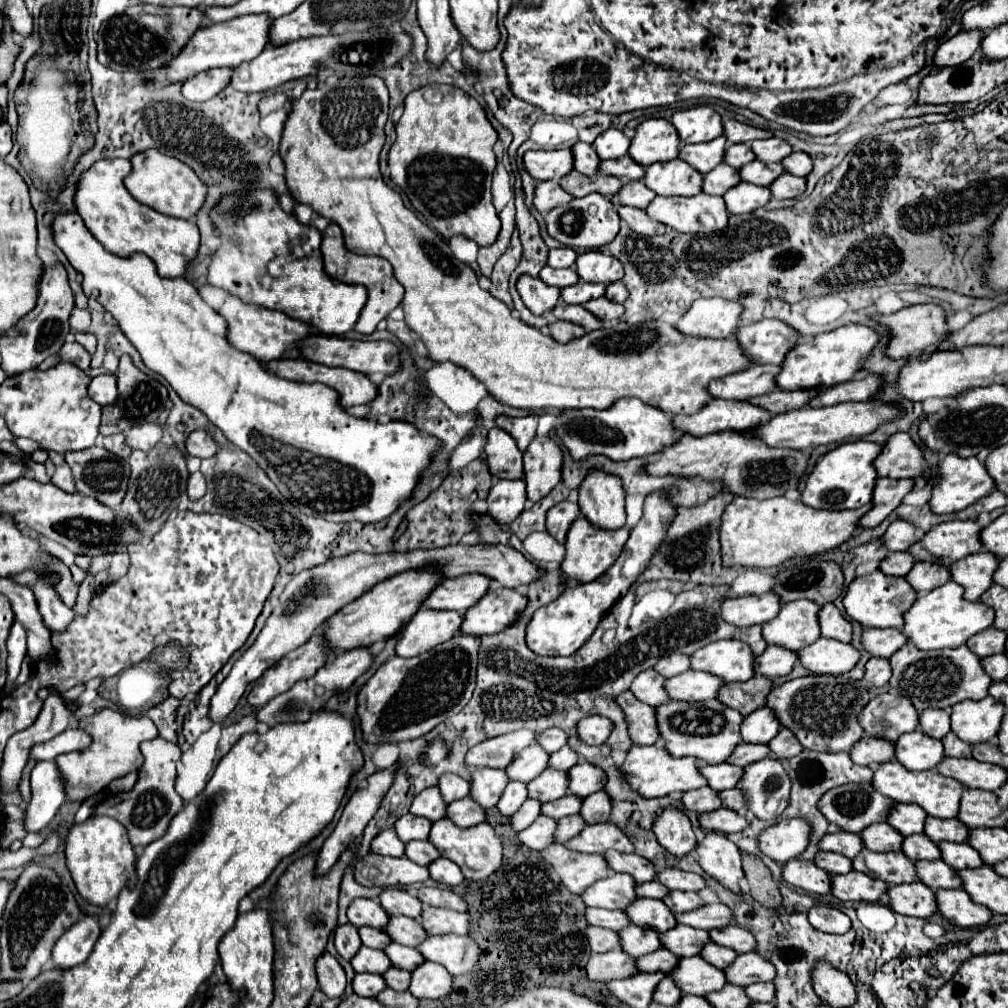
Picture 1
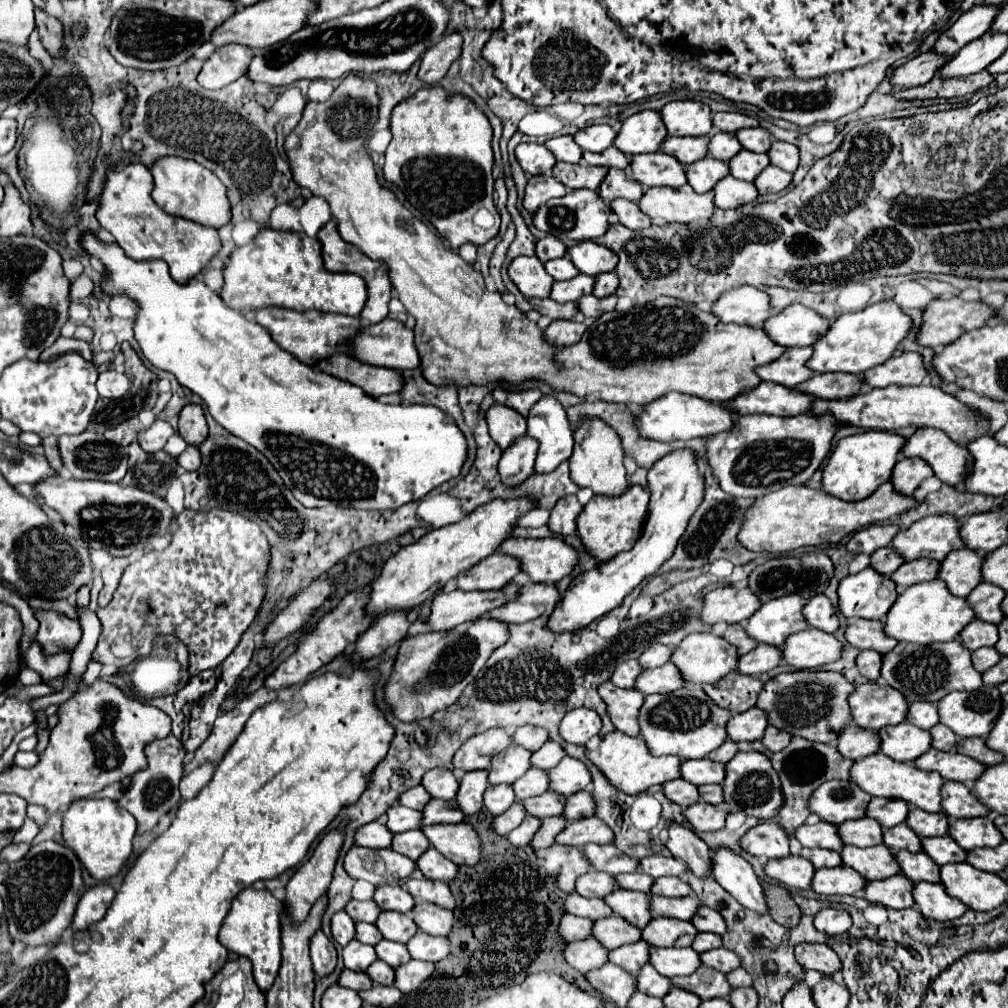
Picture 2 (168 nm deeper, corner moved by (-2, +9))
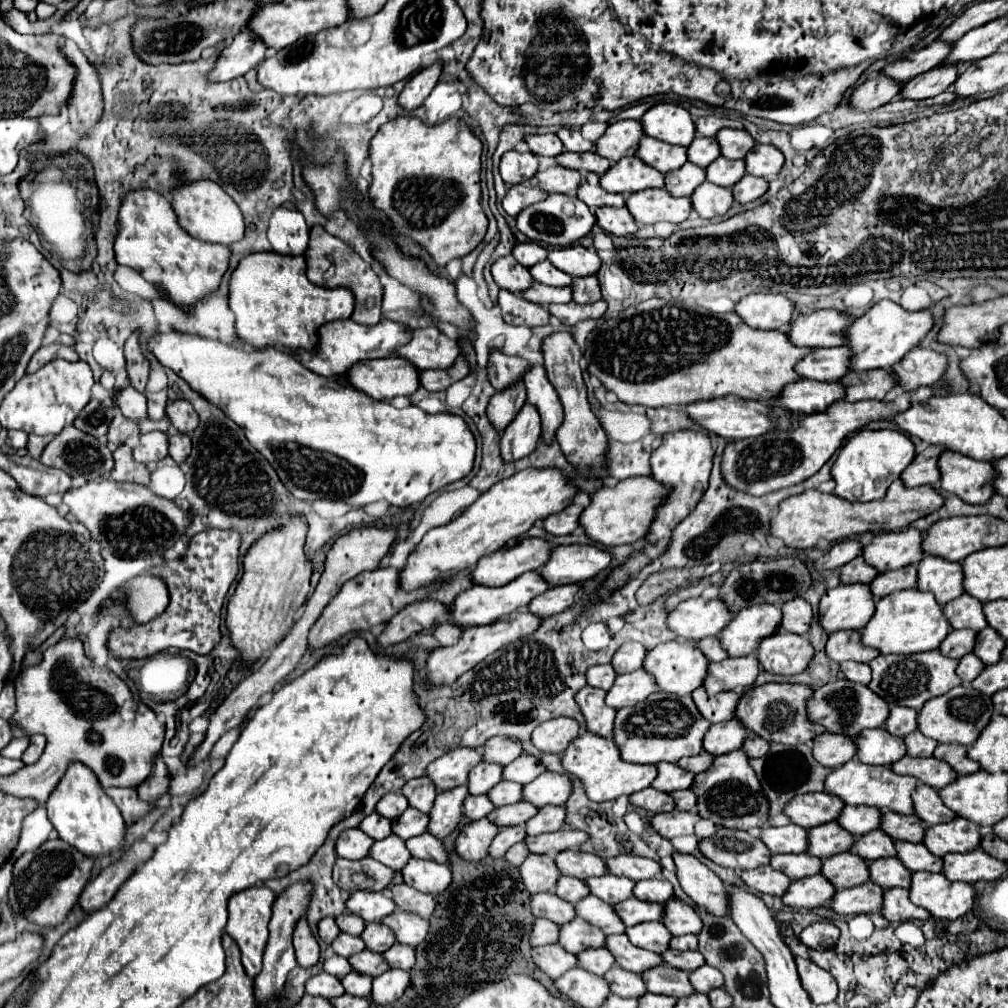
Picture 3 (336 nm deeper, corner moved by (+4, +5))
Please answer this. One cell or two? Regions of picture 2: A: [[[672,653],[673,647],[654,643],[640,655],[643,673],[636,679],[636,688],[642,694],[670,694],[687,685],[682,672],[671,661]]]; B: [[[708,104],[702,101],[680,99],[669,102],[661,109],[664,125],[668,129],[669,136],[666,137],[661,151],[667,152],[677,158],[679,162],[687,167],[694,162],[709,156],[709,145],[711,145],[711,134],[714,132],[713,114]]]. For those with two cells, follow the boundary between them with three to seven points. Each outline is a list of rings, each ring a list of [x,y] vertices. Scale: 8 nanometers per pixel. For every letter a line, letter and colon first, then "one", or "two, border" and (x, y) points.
A: two, border (671, 661), (657, 667), (643, 669)
B: two, border (710, 134), (698, 136), (669, 135)

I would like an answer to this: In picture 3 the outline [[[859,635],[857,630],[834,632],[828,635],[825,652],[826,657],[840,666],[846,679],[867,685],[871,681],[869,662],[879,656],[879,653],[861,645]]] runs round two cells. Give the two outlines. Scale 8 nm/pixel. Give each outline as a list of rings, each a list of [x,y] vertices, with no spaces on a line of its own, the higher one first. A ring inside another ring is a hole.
[[[839,630],[828,635],[825,644],[826,657],[838,665],[846,661],[869,664],[879,653],[861,645],[859,635],[857,630]]]
[[[846,661],[840,663],[839,666],[845,678],[852,682],[867,685],[871,681],[871,668],[869,664]]]

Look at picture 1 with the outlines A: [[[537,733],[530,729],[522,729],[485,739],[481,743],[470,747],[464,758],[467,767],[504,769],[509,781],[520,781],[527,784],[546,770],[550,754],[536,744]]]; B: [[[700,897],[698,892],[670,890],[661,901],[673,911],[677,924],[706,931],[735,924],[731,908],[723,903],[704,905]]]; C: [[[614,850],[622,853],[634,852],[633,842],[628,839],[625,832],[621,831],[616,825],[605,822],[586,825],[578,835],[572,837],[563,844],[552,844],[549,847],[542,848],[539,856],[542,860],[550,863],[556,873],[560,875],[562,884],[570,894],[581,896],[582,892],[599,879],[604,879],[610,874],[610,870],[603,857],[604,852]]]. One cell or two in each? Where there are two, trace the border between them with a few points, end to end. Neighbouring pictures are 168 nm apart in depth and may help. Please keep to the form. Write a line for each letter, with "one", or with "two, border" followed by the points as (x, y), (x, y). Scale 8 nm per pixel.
A: two, border (535, 744), (524, 747), (513, 757), (509, 765), (503, 768)
B: two, border (703, 905), (684, 913), (674, 914)
C: two, border (563, 844), (578, 852), (602, 854)

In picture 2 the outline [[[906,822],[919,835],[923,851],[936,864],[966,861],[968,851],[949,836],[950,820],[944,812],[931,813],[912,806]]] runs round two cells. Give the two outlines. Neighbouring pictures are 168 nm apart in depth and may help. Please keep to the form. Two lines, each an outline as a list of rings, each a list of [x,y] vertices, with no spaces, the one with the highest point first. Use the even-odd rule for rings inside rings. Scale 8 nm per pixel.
[[[912,806],[906,822],[912,830],[916,831],[920,839],[922,837],[949,835],[950,820],[942,811],[931,813]]]
[[[949,835],[922,837],[923,851],[932,858],[936,864],[959,863],[966,861],[968,851],[954,841]]]

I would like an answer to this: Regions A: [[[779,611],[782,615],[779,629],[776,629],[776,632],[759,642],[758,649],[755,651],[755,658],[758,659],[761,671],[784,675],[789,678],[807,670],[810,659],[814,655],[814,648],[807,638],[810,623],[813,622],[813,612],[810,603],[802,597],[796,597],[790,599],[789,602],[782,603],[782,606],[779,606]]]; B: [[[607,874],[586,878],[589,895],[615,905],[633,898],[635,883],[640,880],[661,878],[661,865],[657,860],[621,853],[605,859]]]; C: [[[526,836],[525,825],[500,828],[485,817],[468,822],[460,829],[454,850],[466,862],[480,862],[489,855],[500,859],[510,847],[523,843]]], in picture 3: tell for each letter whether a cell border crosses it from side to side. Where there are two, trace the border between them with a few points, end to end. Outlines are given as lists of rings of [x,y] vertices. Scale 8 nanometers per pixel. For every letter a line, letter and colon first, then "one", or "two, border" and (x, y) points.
A: two, border (779, 629), (793, 633), (806, 635)
B: two, border (607, 873), (629, 877), (635, 882)
C: two, border (500, 828), (487, 847), (489, 854)

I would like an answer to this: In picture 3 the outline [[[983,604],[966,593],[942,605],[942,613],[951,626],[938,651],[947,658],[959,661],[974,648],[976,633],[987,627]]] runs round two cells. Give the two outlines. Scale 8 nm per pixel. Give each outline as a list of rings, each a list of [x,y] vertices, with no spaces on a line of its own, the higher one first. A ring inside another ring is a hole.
[[[963,593],[954,601],[943,604],[942,613],[951,629],[969,629],[978,633],[987,627],[982,608],[983,604],[976,598]]]
[[[951,629],[937,650],[943,656],[959,661],[959,658],[963,658],[963,656],[972,652],[976,633],[969,629]]]

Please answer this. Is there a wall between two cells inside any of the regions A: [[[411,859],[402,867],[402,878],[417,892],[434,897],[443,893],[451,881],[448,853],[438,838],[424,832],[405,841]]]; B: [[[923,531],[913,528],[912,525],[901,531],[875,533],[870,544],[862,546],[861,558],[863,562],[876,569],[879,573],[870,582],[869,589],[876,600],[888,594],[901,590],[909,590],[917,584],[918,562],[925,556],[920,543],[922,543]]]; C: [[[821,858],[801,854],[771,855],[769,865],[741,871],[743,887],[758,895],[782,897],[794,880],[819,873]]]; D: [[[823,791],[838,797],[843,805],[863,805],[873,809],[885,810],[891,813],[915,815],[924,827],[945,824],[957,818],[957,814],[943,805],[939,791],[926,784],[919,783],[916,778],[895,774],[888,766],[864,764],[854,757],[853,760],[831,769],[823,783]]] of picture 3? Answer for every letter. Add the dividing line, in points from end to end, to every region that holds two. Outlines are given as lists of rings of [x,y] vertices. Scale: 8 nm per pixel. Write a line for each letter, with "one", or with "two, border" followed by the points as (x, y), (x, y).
A: two, border (411, 858), (418, 857), (446, 864)
B: two, border (915, 565), (909, 563), (897, 569), (879, 573)
C: two, border (768, 865), (773, 869), (781, 871), (793, 880)
D: two, border (919, 783), (910, 794), (914, 814)

